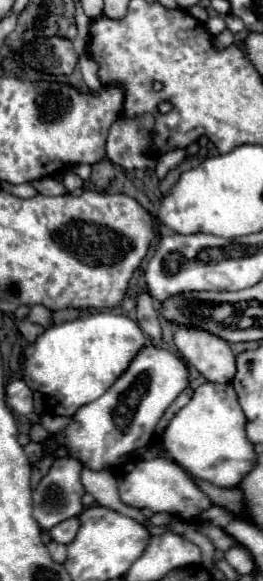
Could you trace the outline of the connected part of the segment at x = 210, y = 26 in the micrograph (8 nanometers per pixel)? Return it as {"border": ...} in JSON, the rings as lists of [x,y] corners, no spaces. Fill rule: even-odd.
{"border":[[[213,16],[205,22],[205,27],[212,36],[216,36],[226,28],[226,23],[222,17]]]}

